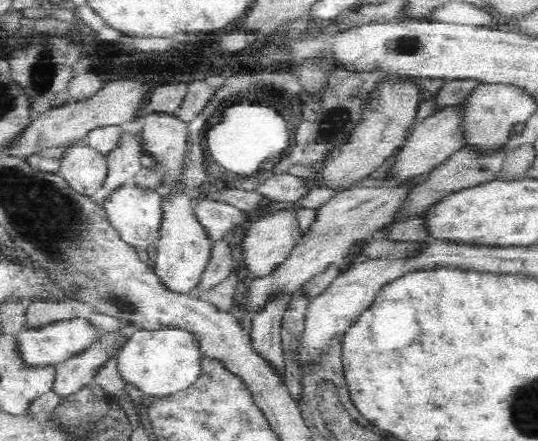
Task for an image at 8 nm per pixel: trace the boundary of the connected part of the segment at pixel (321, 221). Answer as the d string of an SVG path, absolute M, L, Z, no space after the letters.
M414 183L403 187L375 187L365 184L345 193L335 193L331 201L317 209L315 222L299 240L299 244L293 248L291 256L281 266L275 268L273 274L258 277L247 286L250 293L249 301L245 303L245 310L250 311L251 314L257 313L260 306L263 306L267 298L277 290L296 293L306 280L325 272L329 266L342 260L355 243L373 238L385 224L389 224L389 220L397 212L396 208L400 205L400 200L413 185Z

